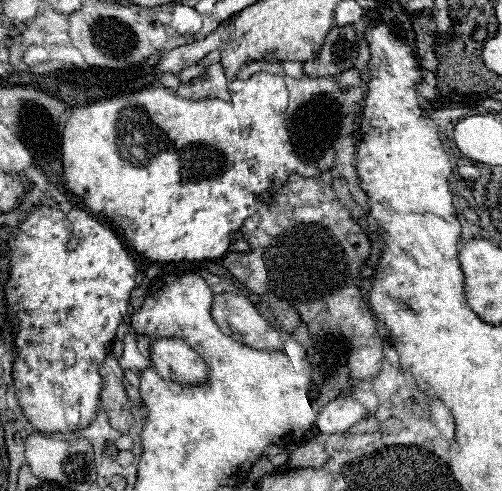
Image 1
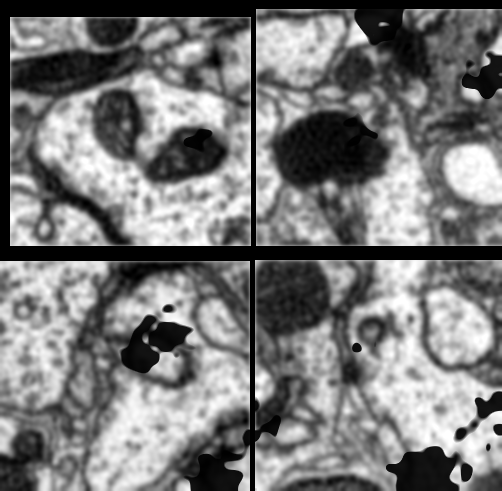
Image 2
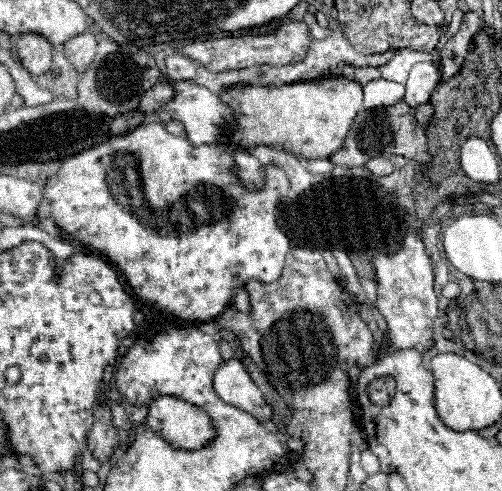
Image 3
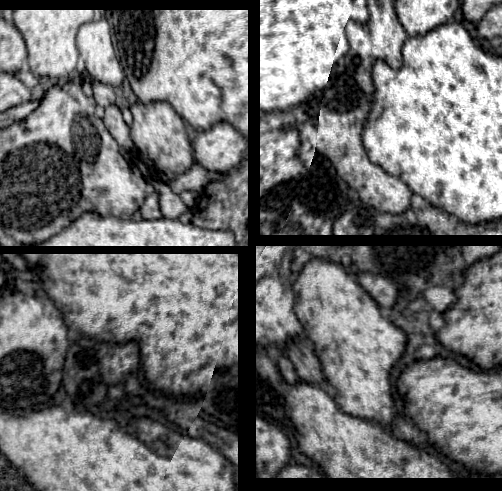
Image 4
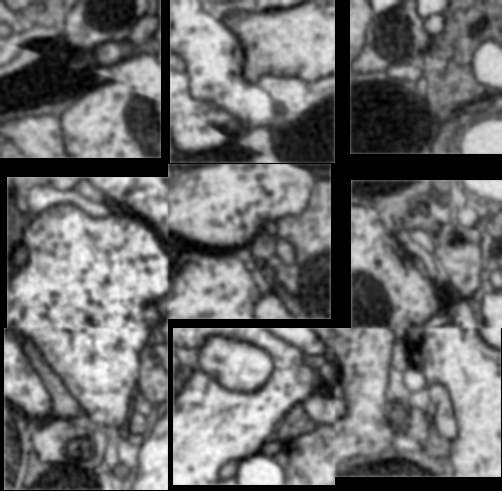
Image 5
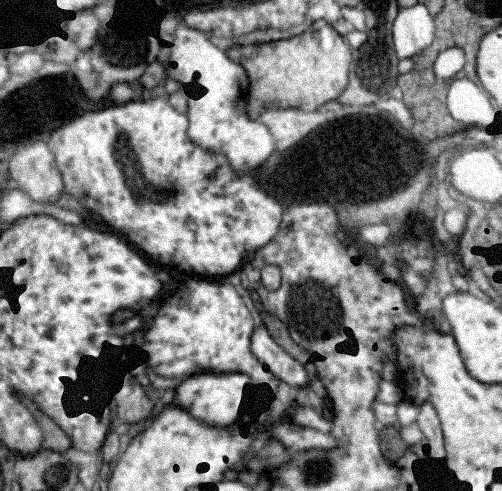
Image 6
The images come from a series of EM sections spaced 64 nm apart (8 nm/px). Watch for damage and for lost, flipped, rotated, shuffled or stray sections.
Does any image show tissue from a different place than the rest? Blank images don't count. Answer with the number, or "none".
4

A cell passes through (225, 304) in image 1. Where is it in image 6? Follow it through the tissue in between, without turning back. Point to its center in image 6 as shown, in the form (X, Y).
(271, 354)

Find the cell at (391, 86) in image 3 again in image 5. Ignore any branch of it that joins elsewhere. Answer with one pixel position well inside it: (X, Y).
(382, 1)

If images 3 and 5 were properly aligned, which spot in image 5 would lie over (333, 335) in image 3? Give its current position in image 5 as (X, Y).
(388, 290)

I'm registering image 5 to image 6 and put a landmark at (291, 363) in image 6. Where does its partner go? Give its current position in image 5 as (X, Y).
(315, 338)

